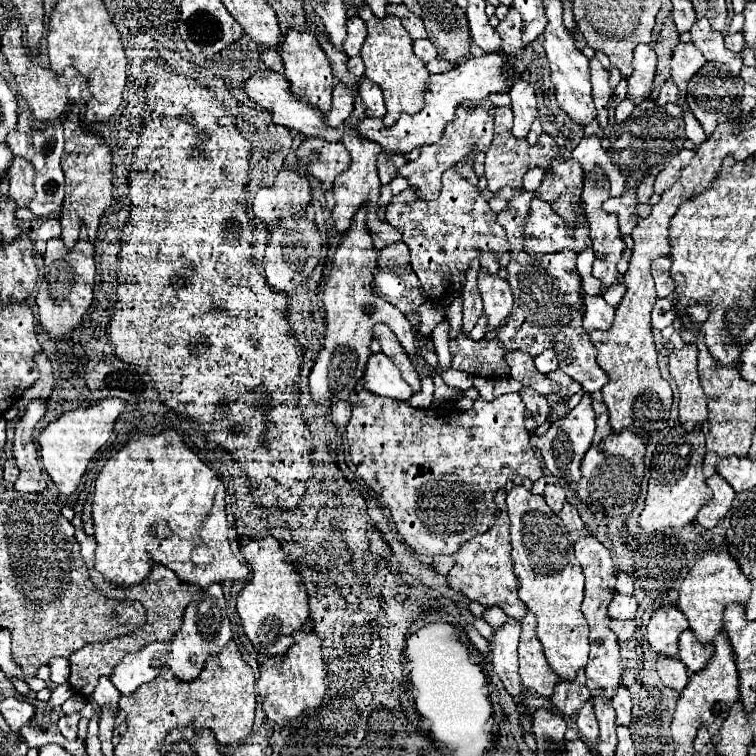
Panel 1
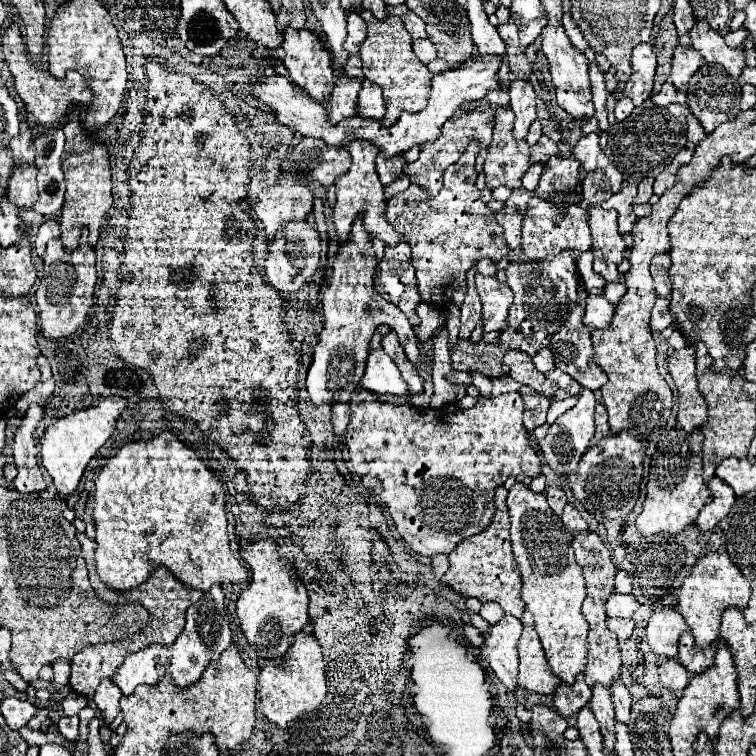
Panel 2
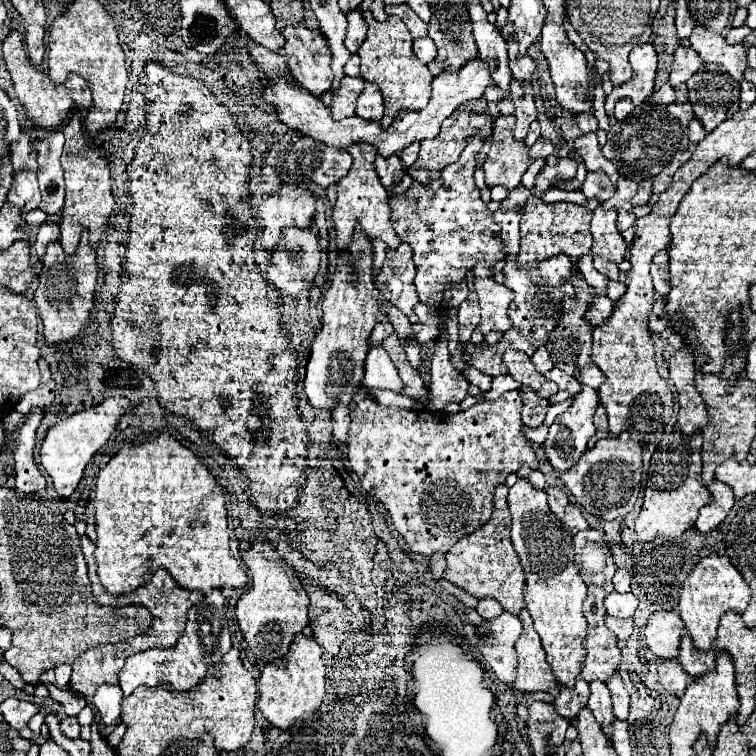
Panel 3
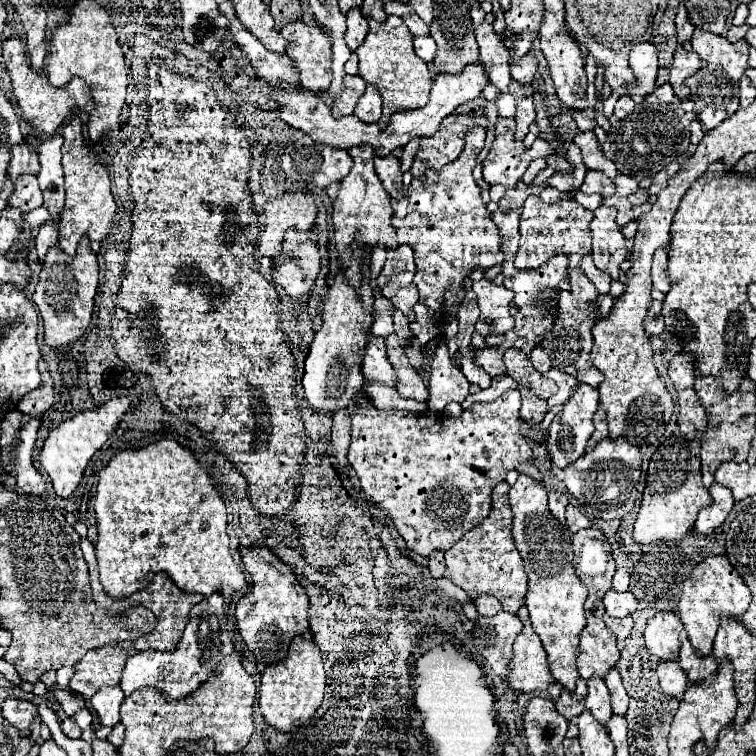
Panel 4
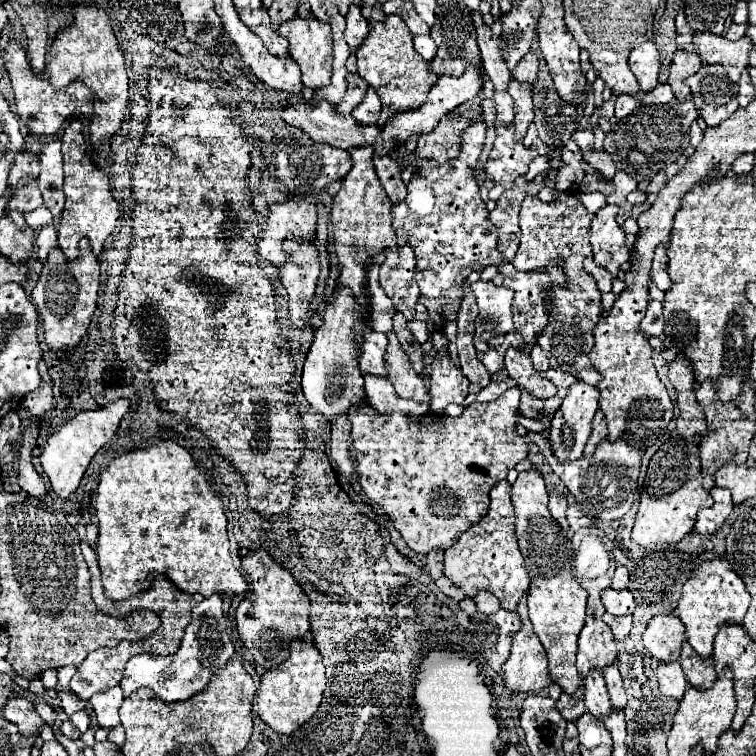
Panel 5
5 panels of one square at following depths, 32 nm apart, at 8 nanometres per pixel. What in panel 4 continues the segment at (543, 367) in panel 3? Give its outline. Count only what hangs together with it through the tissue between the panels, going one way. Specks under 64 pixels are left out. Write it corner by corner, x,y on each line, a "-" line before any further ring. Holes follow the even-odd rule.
536,346
536,348
532,350
530,360
532,360
532,364
534,364
534,368
536,368
538,372
548,372
548,370
550,370
550,360
548,360
546,352
544,352
540,346

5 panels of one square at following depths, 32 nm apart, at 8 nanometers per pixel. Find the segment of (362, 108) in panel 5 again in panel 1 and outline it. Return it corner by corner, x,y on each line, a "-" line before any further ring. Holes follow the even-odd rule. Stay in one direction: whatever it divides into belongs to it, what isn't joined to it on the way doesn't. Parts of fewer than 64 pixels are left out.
360,78
360,90
358,90
358,94
362,98
366,116
370,116
370,118
374,118
374,116
382,118
386,114
384,98
382,98
382,92
380,92
380,86
378,84
374,84
368,78

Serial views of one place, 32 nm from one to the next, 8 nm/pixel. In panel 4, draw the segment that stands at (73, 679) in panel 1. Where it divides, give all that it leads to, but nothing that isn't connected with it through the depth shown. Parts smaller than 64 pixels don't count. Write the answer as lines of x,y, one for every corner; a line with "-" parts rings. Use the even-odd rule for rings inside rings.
120,642
118,646
102,646
88,652
76,666
70,680
70,690
80,694
84,700
90,700
98,688
116,686
122,676
124,662
128,656
138,654
140,650
134,642

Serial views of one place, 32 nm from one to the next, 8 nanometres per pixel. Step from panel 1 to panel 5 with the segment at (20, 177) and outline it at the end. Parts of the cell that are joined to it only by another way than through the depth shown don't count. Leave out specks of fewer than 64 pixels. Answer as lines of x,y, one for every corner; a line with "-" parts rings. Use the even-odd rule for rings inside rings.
20,180
18,188
16,188
16,194
10,198
6,210
12,212
12,210
18,210
22,214
28,214
32,210
36,210
38,206
42,206
42,196
40,196
40,190
36,188
36,180

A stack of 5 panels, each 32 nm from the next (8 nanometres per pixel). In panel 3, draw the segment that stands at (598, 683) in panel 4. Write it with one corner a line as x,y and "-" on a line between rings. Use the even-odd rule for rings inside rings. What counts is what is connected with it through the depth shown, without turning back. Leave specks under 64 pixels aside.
592,680
590,682
590,698
588,698
588,704
586,708
594,714
594,718
602,724
606,736
610,738
610,722
614,720
614,714
612,714
612,702
610,702
610,692
606,688
604,682
600,680

